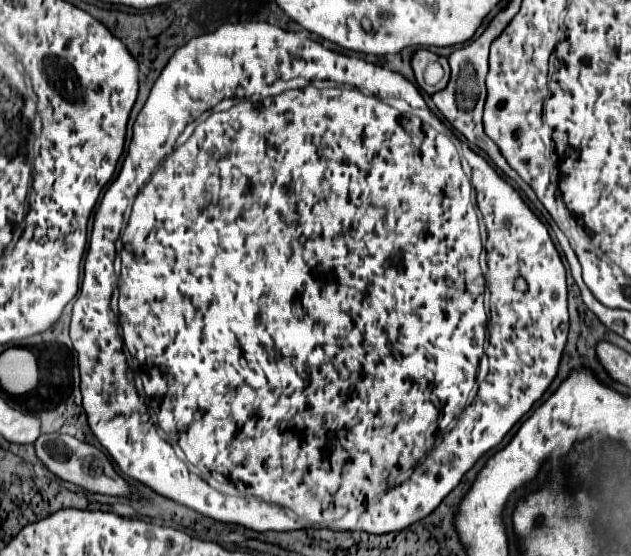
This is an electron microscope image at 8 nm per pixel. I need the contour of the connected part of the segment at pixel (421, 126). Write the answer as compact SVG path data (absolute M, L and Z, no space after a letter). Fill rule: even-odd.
M243 22L243 24L223 24L223 26L221 26L221 28L217 28L217 30L215 30L215 32L209 32L209 34L203 34L203 36L197 36L197 38L193 38L193 40L189 40L189 42L187 42L187 44L185 44L185 46L181 46L181 48L179 48L179 50L177 50L177 52L175 52L175 54L173 54L173 56L171 56L171 60L169 60L169 62L167 62L167 66L165 66L165 68L163 68L163 72L161 72L161 76L159 76L159 78L157 78L157 82L155 82L155 84L153 84L153 88L151 88L151 94L149 94L149 98L147 98L147 102L145 102L145 106L143 106L143 110L141 110L141 112L139 112L139 116L137 116L137 120L135 120L135 124L133 124L133 140L131 140L131 144L129 144L129 154L127 154L127 158L125 158L125 162L123 162L123 166L121 166L121 172L119 172L119 176L117 176L117 178L115 178L115 180L113 180L113 182L111 182L111 186L109 186L109 188L107 188L107 192L105 192L105 196L103 196L103 200L101 200L101 204L99 204L99 208L97 208L97 212L95 212L95 218L93 218L93 230L91 230L91 242L89 242L89 250L87 250L87 256L85 256L85 270L83 270L83 272L85 272L85 274L83 274L83 282L81 282L81 292L79 292L79 294L77 294L77 300L75 300L75 306L73 306L73 308L72 308L72 316L71 316L71 342L72 342L72 343L73 343L73 346L72 346L72 350L75 350L75 354L76 354L76 358L77 358L77 364L78 364L78 367L79 367L79 372L80 372L80 375L81 375L81 376L80 376L80 378L81 378L81 379L80 379L80 384L79 384L79 388L80 388L80 390L81 390L81 394L83 394L83 409L84 409L84 410L85 410L85 412L87 412L87 420L89 420L89 426L91 426L91 430L93 430L93 434L95 434L95 436L97 436L97 440L99 440L99 444L101 444L101 446L103 446L103 448L105 448L105 450L107 450L107 452L109 452L109 456L111 456L111 458L113 458L113 460L115 460L115 462L117 462L117 464L119 464L119 468L121 468L121 470L123 470L123 474L125 474L125 476L129 476L129 478L135 478L135 480L137 480L137 482L141 482L141 484L145 484L145 486L149 486L149 488L151 488L151 490L155 490L155 492L157 492L157 494L161 494L161 496L165 496L165 498L171 498L171 500L175 500L175 502L179 502L179 504L183 504L183 506L187 506L187 508L193 508L193 510L197 510L197 512L199 512L199 514L203 514L203 516L209 516L209 518L215 518L215 520L219 520L219 522L231 522L231 524L241 524L241 526L245 526L245 528L251 528L251 530L257 530L257 532L265 532L265 530L300 530L300 529L309 529L309 528L332 528L332 529L333 529L333 530L361 530L361 532L369 532L369 534L387 534L387 532L397 532L397 530L405 530L405 528L407 528L407 526L411 526L411 524L413 524L413 522L417 522L417 520L421 520L421 518L425 518L425 516L429 516L429 514L431 514L431 512L433 512L433 510L435 510L435 508L437 508L437 506L439 506L439 504L441 504L441 500L443 500L443 498L445 498L445 496L447 496L447 494L449 494L449 492L451 492L451 490L453 490L453 488L455 488L455 486L457 486L457 484L459 484L459 482L461 482L461 478L463 478L463 476L465 476L465 472L467 472L467 470L471 470L471 468L473 468L473 464L475 464L475 462L477 462L477 460L479 460L479 458L481 458L481 456L483 456L483 454L485 454L485 452L487 452L487 450L491 450L491 448L495 448L495 446L497 446L497 444L499 444L499 442L501 442L501 440L503 440L503 438L505 438L505 434L507 434L507 432L509 432L509 430L511 430L511 428L513 428L513 426L515 426L515 424L517 424L517 422L519 422L519 420L521 420L521 418L523 418L523 416L525 416L525 414L527 414L527 412L529 412L529 410L531 410L531 406L533 406L533 404L535 404L535 402L537 402L537 400L539 400L539 398L541 398L541 396L543 396L543 394L545 394L545 390L547 390L547 388L549 388L549 386L551 386L551 382L553 382L553 378L555 378L555 376L557 376L557 368L559 368L559 360L561 360L561 354L563 354L563 348L565 348L565 344L567 344L567 332L569 332L569 314L567 314L567 278L565 278L565 266L563 266L563 262L561 262L561 256L559 256L559 252L557 252L557 248L555 248L555 244L553 244L553 242L551 242L551 236L549 236L549 232L547 232L547 228L545 228L545 224L543 224L543 222L541 222L541 220L539 220L539 218L537 218L537 216L535 216L535 214L533 214L533 212L531 212L531 208L529 208L529 206L527 206L527 204L525 204L525 202L523 202L523 198L521 198L521 196L519 196L519 192L517 192L517 190L515 190L515 188L513 188L513 186L509 186L509 184L507 184L507 182L505 182L505 180L503 180L503 178L501 178L501 176L499 176L499 174L497 174L497 172L495 172L495 168L493 168L493 166L491 166L491 164L489 164L489 162L487 162L487 160L485 160L485 158L481 158L481 156L479 156L479 154L475 154L475 152L473 152L473 150L469 150L469 148L467 148L467 146L465 146L465 144L464 144L464 143L462 143L462 142L461 142L461 140L460 140L460 139L459 139L459 138L458 138L458 137L456 137L456 135L455 135L455 133L453 133L453 131L452 131L452 130L451 130L451 129L450 129L450 128L447 128L447 127L446 127L446 125L445 125L445 124L444 124L444 123L443 123L443 122L442 122L442 121L441 121L441 119L440 119L440 118L439 118L439 117L438 117L438 116L437 116L437 115L435 115L435 114L434 114L434 113L433 113L433 112L432 112L432 111L431 111L431 110L430 110L430 109L429 109L429 108L428 108L428 106L427 106L427 104L426 104L426 102L425 102L425 100L423 100L423 96L421 96L421 94L419 94L419 90L417 90L417 88L415 88L415 86L413 86L413 84L411 84L411 82L409 82L409 80L405 80L405 78L403 78L403 76L401 76L401 74L397 74L397 72L391 72L391 70L387 70L387 68L383 68L383 66L377 66L377 64L369 64L369 62L365 62L365 60L361 60L361 58L349 58L349 56L343 56L343 54L337 54L337 52L331 52L331 50L327 50L327 48L325 48L325 46L321 46L321 44L319 44L319 42L313 42L313 40L307 40L307 38L303 38L303 36L299 36L299 34L295 34L295 32L285 32L285 30L281 30L281 28L277 28L277 26L271 26L271 24L267 24L267 22ZM462 156L465 156L465 159L466 159L466 160L467 160L467 162L469 162L469 166L471 166L471 170L473 170L473 176L472 176L472 174L470 174L470 168L469 168L469 167L468 167L468 168L466 168L466 167L465 167L465 166L464 166L464 168L461 168L461 165L462 165L462 164L461 164L461 161L463 161L463 163L464 163L464 160L463 160L463 158L462 158ZM211 178L219 178L219 182L221 182L221 194L219 194L219 198L211 198L211 202L209 202L209 204L207 204L207 200L205 200L205 190L203 190L203 188L205 188L205 186L203 186L203 184L205 184L205 182L207 182L207 180L211 180ZM501 216L505 216L505 232L509 232L509 240L513 240L513 244L517 244L517 272L521 272L521 278L525 278L525 280L527 280L527 286L529 286L529 288L527 288L527 292L517 292L517 296L491 296L491 316L493 316L493 340L489 340L489 331L488 331L488 329L489 329L489 325L488 325L488 326L487 326L487 317L488 317L488 324L489 324L489 317L490 317L490 311L489 311L489 312L488 312L488 311L486 311L486 314L485 314L485 308L483 308L483 290L486 290L486 289L489 289L489 286L487 286L487 278L483 278L483 274L484 274L484 277L485 277L485 276L487 276L487 270L489 270L489 266L487 266L487 248L485 248L485 243L486 243L486 242L487 242L487 229L486 229L486 226L485 226L485 224L497 224L497 228L501 228ZM128 219L129 219L129 222L127 222L127 226L125 226L125 230L123 230L123 234L121 234L121 242L123 242L123 248L125 248L125 250L127 250L127 252L129 252L129 254L131 254L131 260L129 260L129 262L125 262L125 264L123 264L123 268L121 268L121 276L119 276L119 290L118 290L118 289L116 289L116 290L114 290L114 291L113 291L113 288L115 288L115 284L117 284L117 276L115 276L115 270L113 270L113 260L115 260L115 240L117 240L117 239L118 239L118 238L119 238L119 235L120 235L120 232L121 232L121 229L122 229L122 227L123 227L123 222L124 222L124 220L128 220ZM123 342L125 342L125 347L124 347L124 353L125 353L125 355L126 355L126 358L127 358L127 361L128 361L128 362L132 362L132 359L131 359L131 358L133 358L133 366L135 366L135 370L137 370L137 374L139 374L139 376L141 376L141 380L143 380L143 388L142 388L142 386L141 386L141 382L140 382L140 381L135 381L135 383L136 383L136 388L137 388L137 390L138 390L138 393L139 393L139 394L140 394L140 395L141 395L141 396L142 396L142 397L143 397L143 398L145 398L145 394L147 394L147 396L149 396L149 398L151 398L151 400L153 400L153 402L155 402L155 404L157 404L157 408L159 408L159 410L157 410L157 415L151 415L151 412L152 412L152 408L151 408L151 406L149 406L149 412L147 412L147 406L145 406L145 402L143 402L143 400L141 400L141 398L139 398L139 394L137 394L137 390L135 390L135 384L133 384L133 372L131 372L131 368L129 368L129 366L127 366L127 362L125 362L125 356L123 356ZM471 388L472 388L472 390L474 390L474 389L476 389L476 390L477 390L477 398L476 398L476 396L470 396L470 394L471 394L471 392L472 392L472 390L471 390ZM467 396L469 396L469 397L473 397L473 401L472 401L472 402L471 402L471 404L466 404L466 406L465 406L465 402L468 402L468 400L467 400Z

